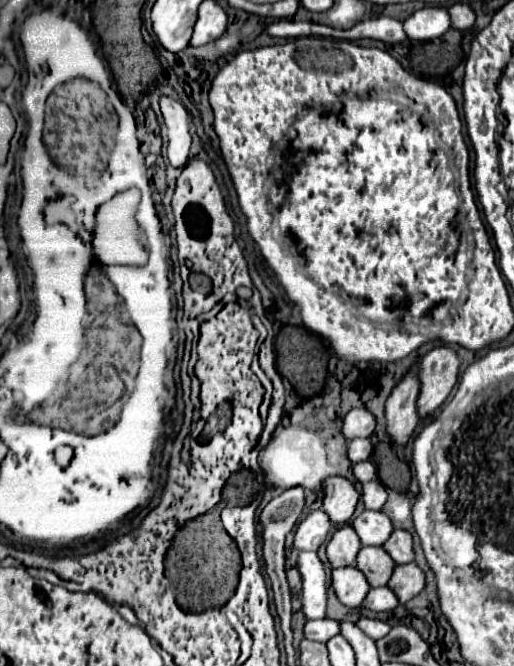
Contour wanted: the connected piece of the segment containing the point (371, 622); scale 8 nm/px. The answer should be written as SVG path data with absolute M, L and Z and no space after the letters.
M362 617L362 619L356 621L356 625L358 625L370 639L374 639L374 641L378 641L378 639L384 637L384 635L388 635L388 631L390 631L390 625L384 623L384 621L380 621L380 619L366 619L366 617Z

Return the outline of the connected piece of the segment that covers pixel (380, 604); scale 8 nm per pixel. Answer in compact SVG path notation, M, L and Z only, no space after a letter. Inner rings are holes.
M376 587L376 589L368 591L366 599L362 601L362 607L370 609L374 613L392 611L392 609L398 607L398 599L396 599L396 595L388 587Z

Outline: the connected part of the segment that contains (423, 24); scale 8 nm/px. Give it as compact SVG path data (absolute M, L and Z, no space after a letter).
M424 7L404 21L404 31L412 41L432 41L450 29L444 7Z

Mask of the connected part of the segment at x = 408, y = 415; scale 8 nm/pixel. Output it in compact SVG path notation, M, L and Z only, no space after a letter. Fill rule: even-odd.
M410 367L402 381L392 389L386 401L386 421L388 421L388 435L394 443L406 445L412 437L420 417L416 411L416 399L420 393L420 379L418 367Z

